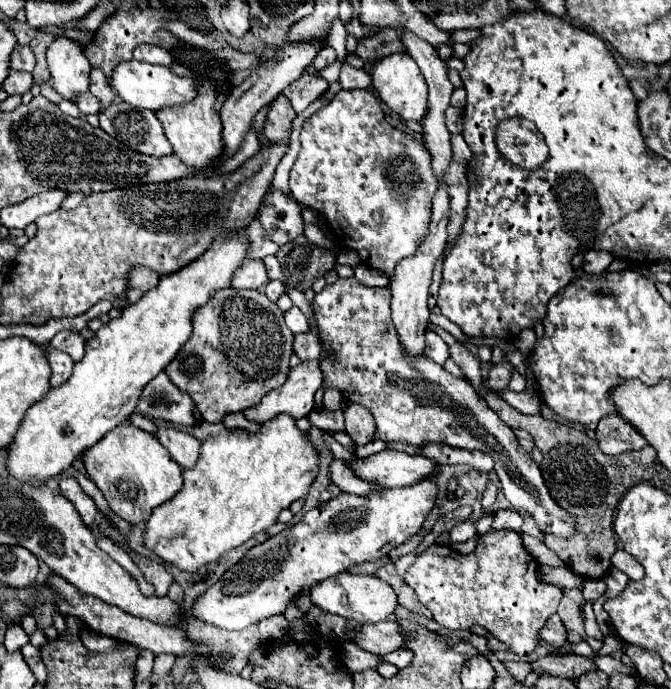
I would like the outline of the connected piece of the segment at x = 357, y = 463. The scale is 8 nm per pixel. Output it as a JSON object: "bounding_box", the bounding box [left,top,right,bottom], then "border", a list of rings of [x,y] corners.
{"bounding_box":[345,450,437,488],"border":[[[383,450],[369,458],[355,458],[351,462],[345,462],[345,466],[357,478],[373,482],[381,488],[409,486],[417,484],[425,476],[437,476],[437,466],[433,464],[433,460],[397,450]]]}

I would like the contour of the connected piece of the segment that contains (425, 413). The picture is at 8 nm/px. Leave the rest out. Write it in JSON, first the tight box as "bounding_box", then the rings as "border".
{"bounding_box":[311,278,573,536],"border":[[[339,278],[335,284],[325,286],[319,294],[315,294],[311,302],[313,322],[311,332],[315,332],[321,340],[325,356],[321,358],[321,372],[323,372],[323,390],[335,388],[343,394],[345,400],[367,408],[375,418],[375,440],[383,442],[405,442],[413,446],[423,444],[449,444],[467,450],[479,450],[493,458],[495,472],[501,480],[501,490],[505,498],[517,510],[527,510],[541,532],[551,532],[557,536],[569,536],[573,532],[573,520],[549,500],[549,490],[541,480],[539,466],[531,460],[531,456],[517,444],[513,430],[499,420],[499,416],[477,396],[473,386],[465,378],[457,378],[449,374],[443,366],[435,364],[427,356],[413,356],[409,354],[403,344],[399,342],[397,330],[391,322],[391,308],[389,308],[389,288],[369,288],[363,286],[355,278]]]}

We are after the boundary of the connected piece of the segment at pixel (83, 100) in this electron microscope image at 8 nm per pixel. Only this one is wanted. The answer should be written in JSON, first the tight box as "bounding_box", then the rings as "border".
{"bounding_box":[75,92,101,116],"border":[[[89,92],[79,94],[79,96],[77,96],[77,100],[75,100],[75,104],[77,104],[79,112],[81,112],[81,114],[85,114],[85,116],[87,116],[87,114],[99,114],[99,112],[101,112],[97,98],[95,98],[95,96],[91,96]]]}

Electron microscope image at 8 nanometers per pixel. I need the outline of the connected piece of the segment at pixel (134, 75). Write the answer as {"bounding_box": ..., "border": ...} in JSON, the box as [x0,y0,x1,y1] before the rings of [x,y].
{"bounding_box":[107,60,195,110],"border":[[[137,60],[117,64],[111,78],[107,78],[107,84],[111,86],[113,92],[117,92],[117,96],[123,102],[133,104],[137,108],[147,108],[147,110],[157,110],[157,108],[173,106],[173,104],[185,104],[185,102],[193,100],[193,96],[195,96],[193,78],[177,76],[167,66],[145,64],[145,62],[137,62]]]}

